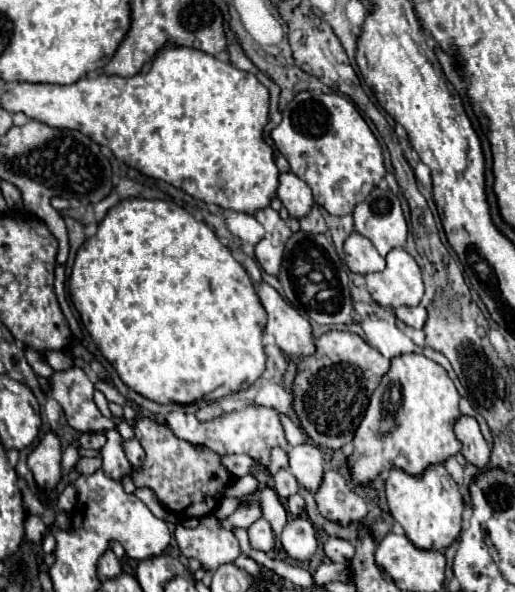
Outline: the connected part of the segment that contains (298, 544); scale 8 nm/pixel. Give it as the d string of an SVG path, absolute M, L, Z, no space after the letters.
M306 515L292 517L288 525L284 527L280 541L286 549L286 553L298 561L310 559L316 551L316 533Z

